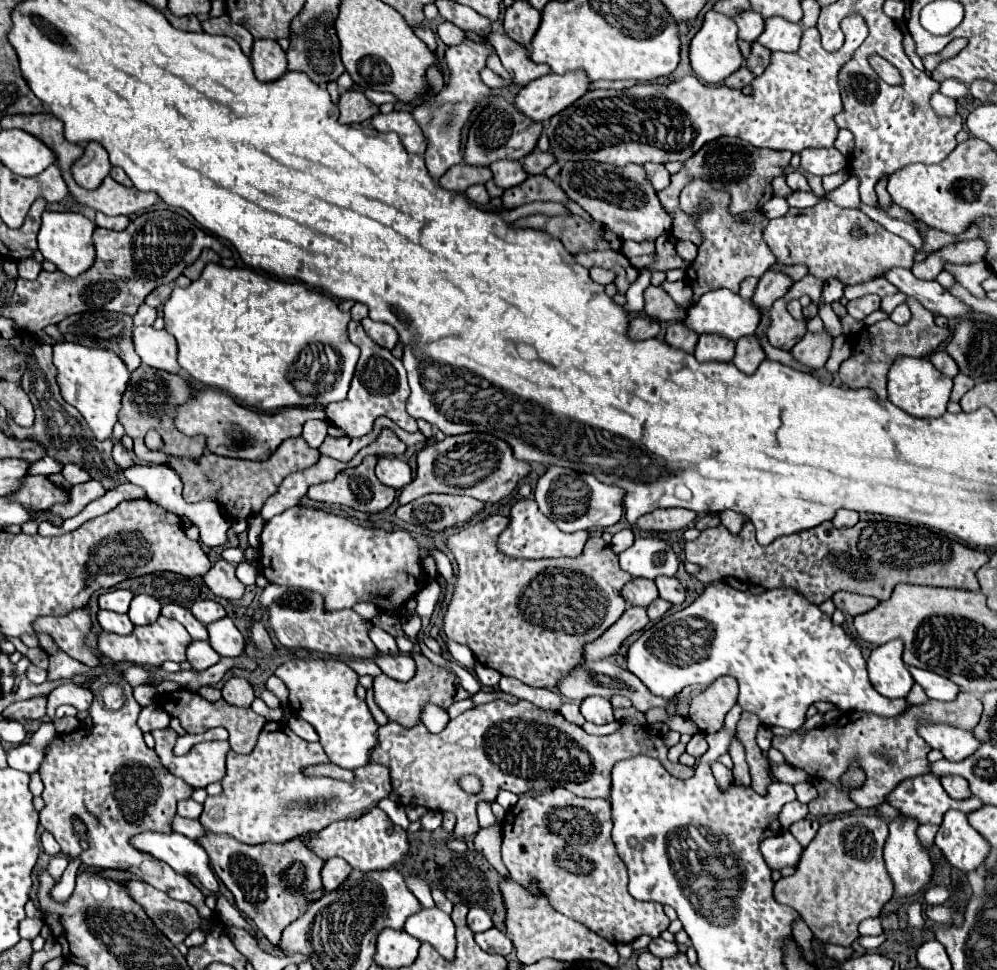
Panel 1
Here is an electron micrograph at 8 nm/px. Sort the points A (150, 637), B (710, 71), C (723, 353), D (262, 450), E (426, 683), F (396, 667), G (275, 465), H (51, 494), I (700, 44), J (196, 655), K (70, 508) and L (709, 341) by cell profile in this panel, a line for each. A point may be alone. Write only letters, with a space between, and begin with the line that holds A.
A
B I
C L
D
E
F
G
H
J
K

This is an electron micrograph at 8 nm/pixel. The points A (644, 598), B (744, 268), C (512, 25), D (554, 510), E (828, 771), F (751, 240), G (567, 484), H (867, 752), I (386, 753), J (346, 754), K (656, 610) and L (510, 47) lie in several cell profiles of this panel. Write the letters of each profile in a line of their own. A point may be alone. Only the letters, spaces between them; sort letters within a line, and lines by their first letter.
A
B F
C
D G
E H
I
J
K
L

